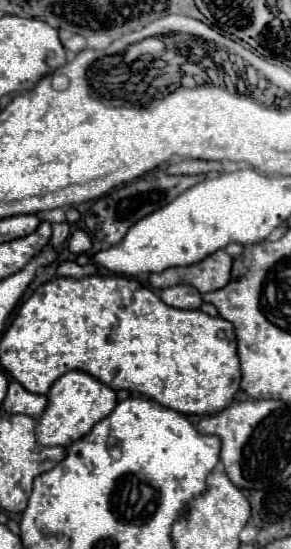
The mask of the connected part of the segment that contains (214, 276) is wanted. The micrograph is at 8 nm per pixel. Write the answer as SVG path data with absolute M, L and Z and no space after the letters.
M222 249L196 265L172 267L172 269L166 269L164 273L154 273L150 275L148 281L156 289L166 289L172 285L186 283L196 287L200 293L210 293L228 285L232 277L232 263L234 259Z

